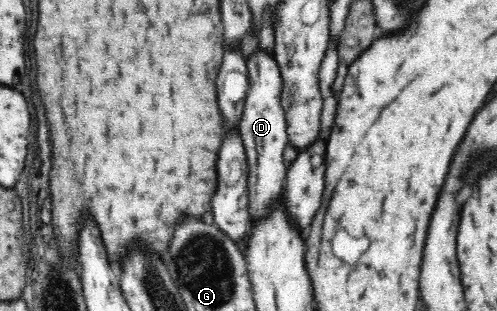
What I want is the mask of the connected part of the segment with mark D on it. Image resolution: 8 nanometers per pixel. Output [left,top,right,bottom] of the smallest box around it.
[237,47,289,224]

